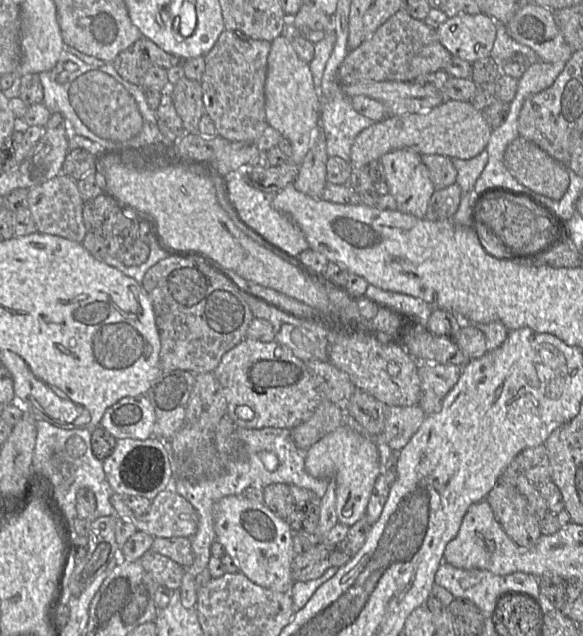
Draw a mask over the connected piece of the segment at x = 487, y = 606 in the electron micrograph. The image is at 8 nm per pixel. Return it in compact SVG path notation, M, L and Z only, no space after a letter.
M443 561L436 574L435 584L448 590L454 598L466 599L473 602L480 610L484 619L492 619L497 601L507 593L525 593L536 599L543 610L547 607L553 607L550 602L540 593L539 578L524 572L515 572L512 574L500 576L488 570L483 569L461 569L456 568Z

